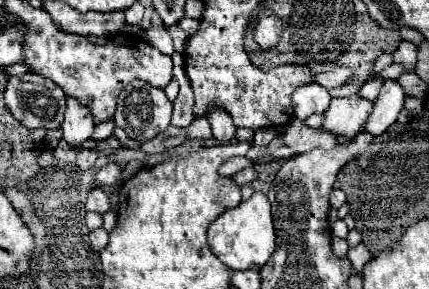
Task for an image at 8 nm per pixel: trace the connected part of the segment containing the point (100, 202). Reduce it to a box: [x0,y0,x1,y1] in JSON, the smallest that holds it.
[86,189,110,213]

